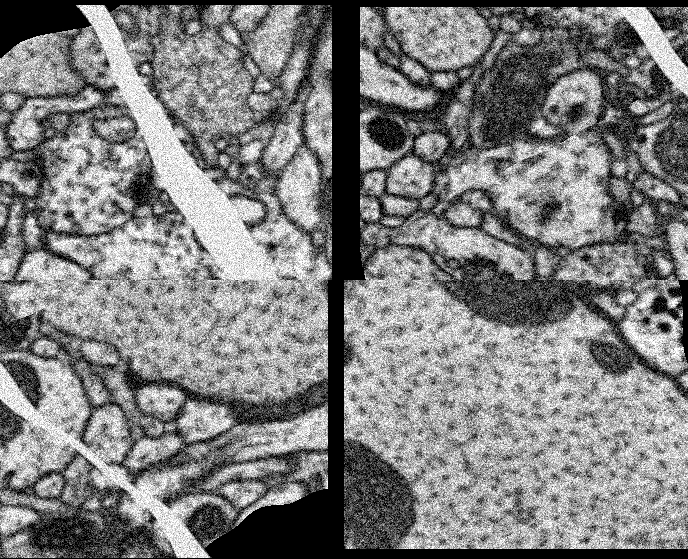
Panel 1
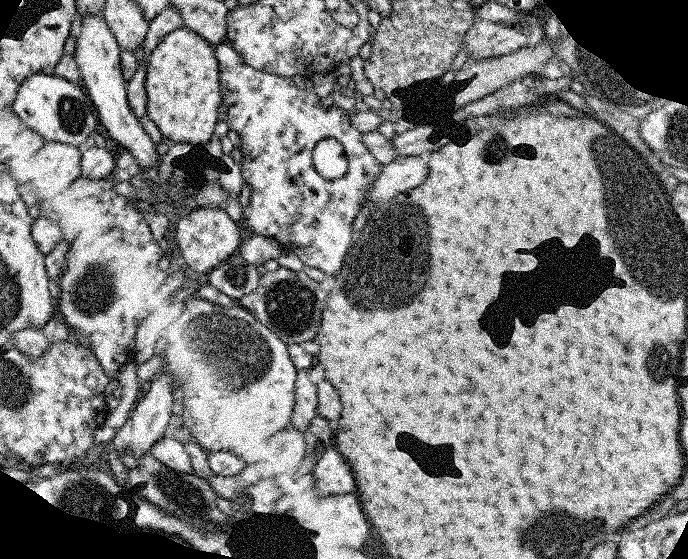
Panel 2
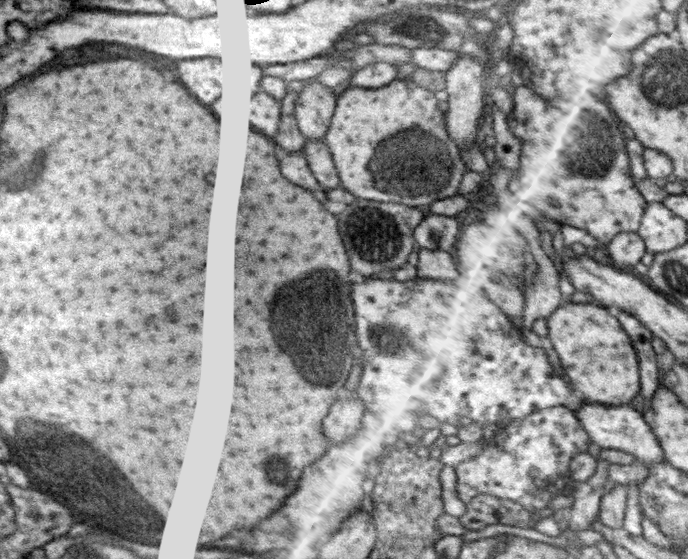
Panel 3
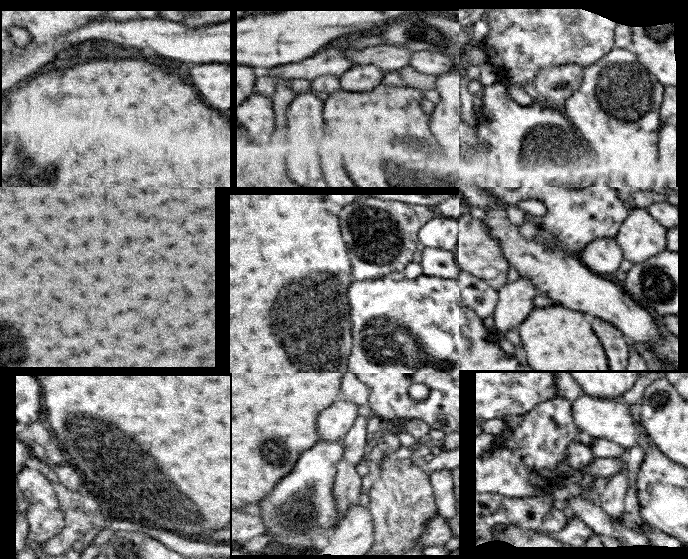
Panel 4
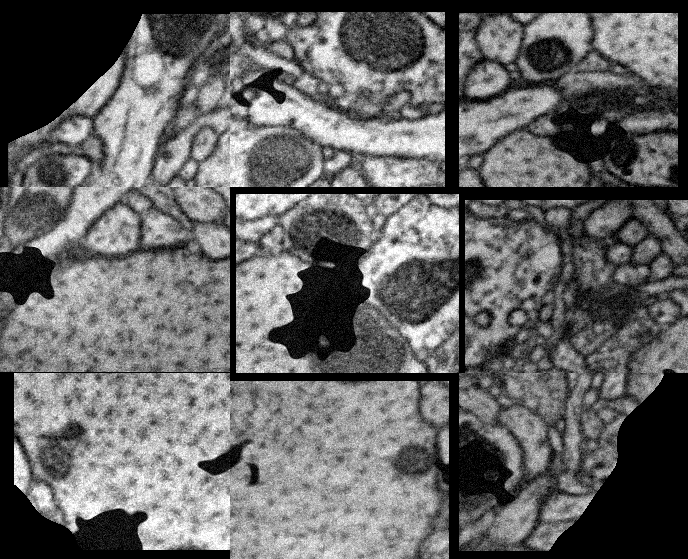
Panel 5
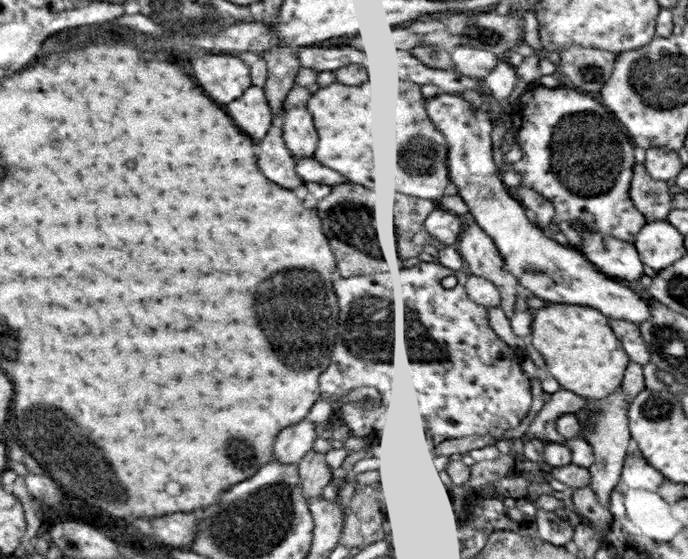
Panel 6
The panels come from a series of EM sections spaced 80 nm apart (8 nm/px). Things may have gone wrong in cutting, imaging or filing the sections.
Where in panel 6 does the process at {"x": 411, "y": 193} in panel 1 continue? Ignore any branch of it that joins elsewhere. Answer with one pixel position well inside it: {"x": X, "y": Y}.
{"x": 659, "y": 243}

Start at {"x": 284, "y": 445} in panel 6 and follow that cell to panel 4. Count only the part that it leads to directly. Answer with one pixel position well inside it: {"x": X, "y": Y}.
{"x": 337, "y": 423}

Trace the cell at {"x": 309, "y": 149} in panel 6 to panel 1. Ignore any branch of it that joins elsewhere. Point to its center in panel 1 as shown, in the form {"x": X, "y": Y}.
{"x": 105, "y": 438}

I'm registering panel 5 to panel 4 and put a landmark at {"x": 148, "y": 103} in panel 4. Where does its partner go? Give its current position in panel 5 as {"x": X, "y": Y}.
{"x": 78, "y": 303}

